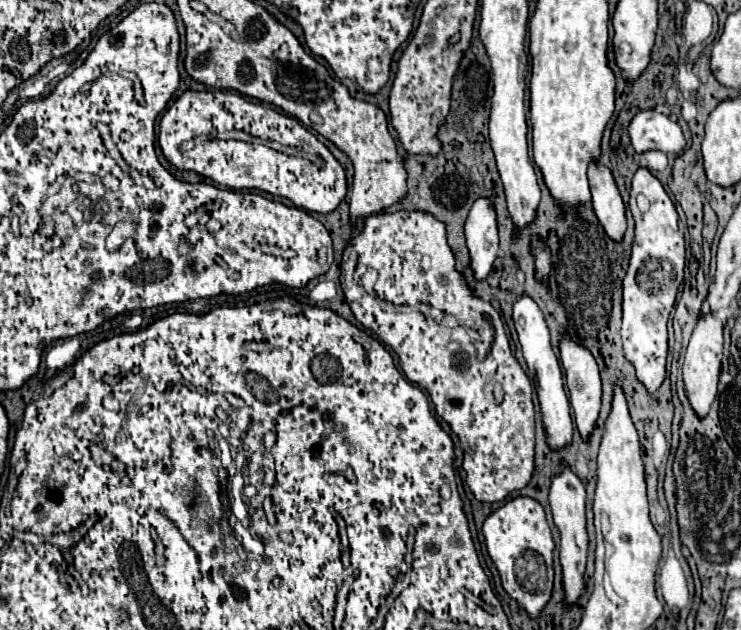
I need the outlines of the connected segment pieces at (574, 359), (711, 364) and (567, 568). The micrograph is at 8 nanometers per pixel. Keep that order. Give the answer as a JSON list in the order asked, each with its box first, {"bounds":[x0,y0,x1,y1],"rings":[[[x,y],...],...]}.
[{"bounds":[560,339,600,439],"rings":[[[562,339],[560,347],[562,367],[566,371],[566,385],[570,391],[570,405],[574,409],[574,419],[580,435],[588,439],[594,429],[600,411],[600,373],[598,365],[588,349]]]},{"bounds":[682,313,724,419],"rings":[[[704,313],[698,319],[698,325],[692,333],[692,339],[690,339],[688,351],[686,351],[686,359],[682,365],[682,379],[684,379],[686,397],[688,397],[690,407],[698,419],[704,419],[708,415],[710,405],[716,397],[716,385],[718,385],[720,361],[722,361],[722,327],[724,325],[716,317]]]},{"bounds":[550,469,588,605],"rings":[[[564,469],[560,475],[552,479],[550,487],[550,507],[554,515],[554,523],[560,531],[560,563],[562,563],[562,585],[564,585],[564,605],[572,605],[580,599],[584,591],[584,571],[586,571],[586,553],[588,553],[588,533],[586,533],[586,517],[584,517],[584,501],[586,491],[584,483],[570,471]]]}]

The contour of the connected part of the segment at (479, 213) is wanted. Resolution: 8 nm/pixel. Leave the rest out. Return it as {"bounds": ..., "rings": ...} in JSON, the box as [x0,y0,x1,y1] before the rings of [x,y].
{"bounds":[466,197,498,279],"rings":[[[480,197],[472,205],[466,219],[466,245],[476,279],[486,279],[498,253],[498,221],[492,199]]]}

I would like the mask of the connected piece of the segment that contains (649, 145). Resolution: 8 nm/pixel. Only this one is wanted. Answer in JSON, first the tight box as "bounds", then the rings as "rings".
{"bounds":[628,109,686,155],"rings":[[[654,109],[636,113],[628,125],[628,135],[636,153],[658,149],[664,153],[678,155],[686,147],[686,139],[680,125],[670,117],[656,113]]]}

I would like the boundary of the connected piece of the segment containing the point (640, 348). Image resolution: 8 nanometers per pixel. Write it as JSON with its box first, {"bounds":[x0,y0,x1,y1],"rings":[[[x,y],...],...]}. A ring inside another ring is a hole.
{"bounds":[622,169,684,393],"rings":[[[638,169],[632,179],[630,189],[630,211],[636,221],[632,253],[628,259],[626,277],[622,281],[622,345],[626,359],[636,367],[636,377],[654,393],[666,377],[666,353],[668,353],[668,333],[666,323],[676,301],[678,287],[684,279],[684,237],[678,227],[678,213],[664,191],[662,183],[648,171]],[[644,193],[650,201],[650,209],[642,213],[636,207],[636,195]]]}

